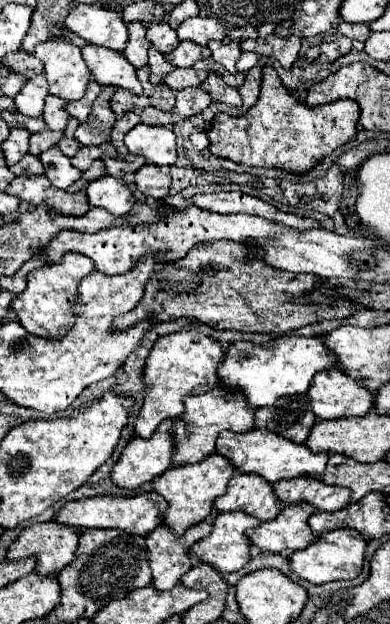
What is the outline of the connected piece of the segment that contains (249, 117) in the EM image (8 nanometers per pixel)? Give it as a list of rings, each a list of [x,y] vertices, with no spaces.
[[[273,66],[263,68],[263,84],[259,100],[243,116],[229,116],[219,112],[207,136],[211,140],[209,150],[215,156],[235,160],[249,166],[275,166],[289,172],[305,172],[315,166],[323,156],[343,146],[357,134],[359,104],[343,98],[323,106],[307,106],[293,98],[283,86]]]

